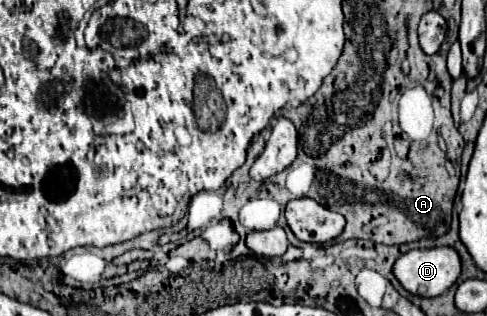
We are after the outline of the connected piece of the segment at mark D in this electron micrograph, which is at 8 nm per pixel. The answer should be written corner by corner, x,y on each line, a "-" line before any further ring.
450,247
412,249
396,259
392,273
408,293
420,295
420,297
438,297
440,293
446,293
456,283
460,275
460,257

